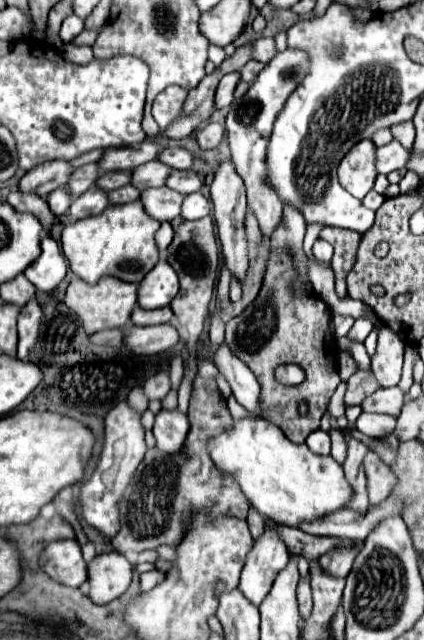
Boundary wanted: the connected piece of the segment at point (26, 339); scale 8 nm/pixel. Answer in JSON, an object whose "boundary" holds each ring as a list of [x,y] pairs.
{"boundary":[[[29,300],[21,312],[19,312],[19,348],[17,348],[17,358],[19,360],[29,360],[29,352],[33,350],[37,336],[39,336],[39,320],[41,320],[41,308],[37,300]]]}

